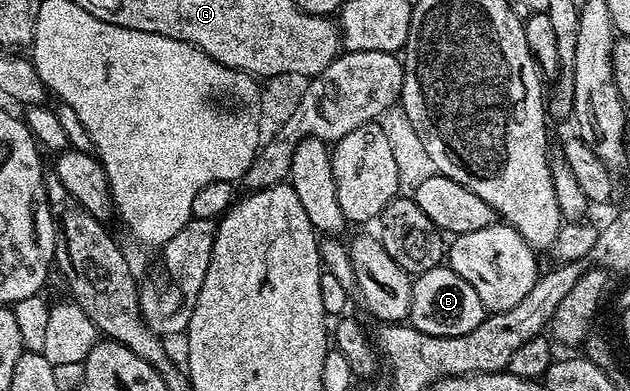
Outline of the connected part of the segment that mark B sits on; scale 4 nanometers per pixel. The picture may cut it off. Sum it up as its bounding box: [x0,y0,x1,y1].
[408,265,486,337]

